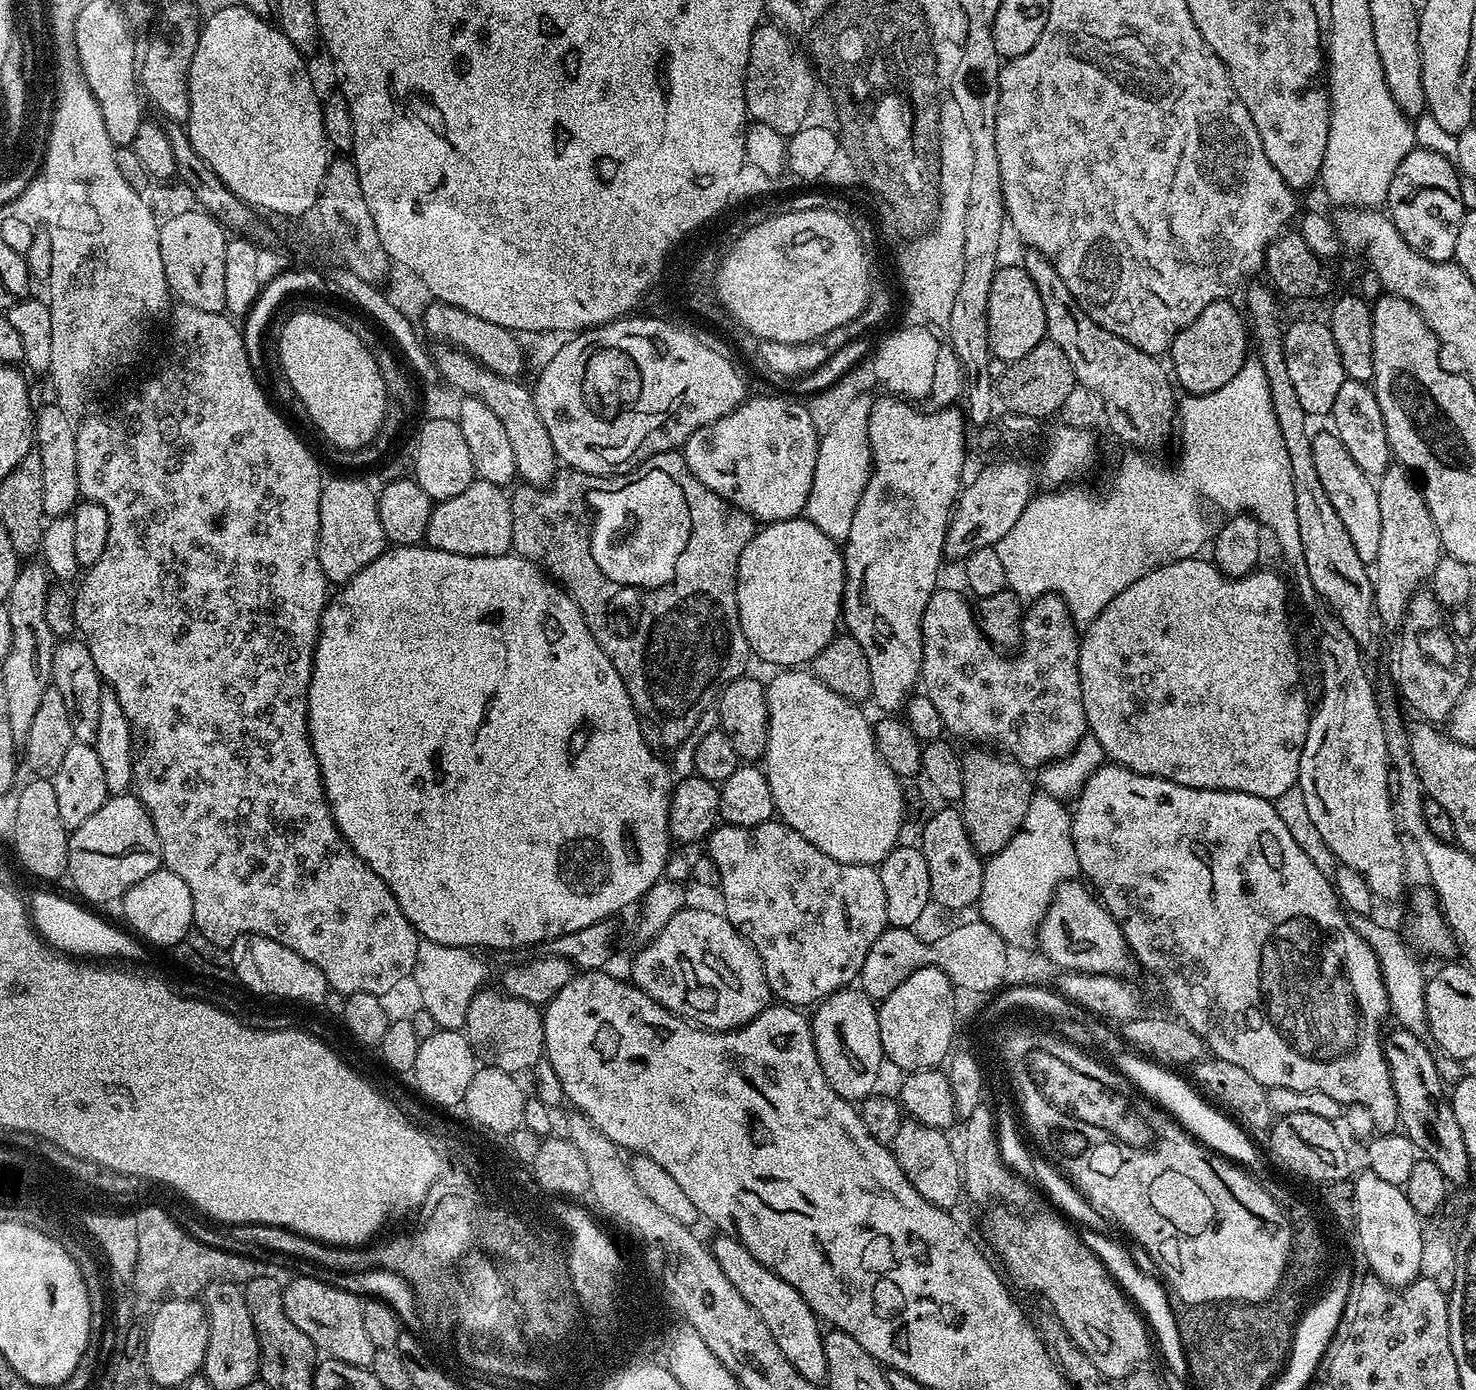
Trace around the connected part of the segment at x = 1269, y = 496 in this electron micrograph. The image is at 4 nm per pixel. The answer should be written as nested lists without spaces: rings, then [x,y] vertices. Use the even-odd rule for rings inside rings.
[[[1249,358],[1244,361],[1242,370],[1226,382],[1218,390],[1210,394],[1201,396],[1185,395],[1178,404],[1178,440],[1180,436],[1180,469],[1177,472],[1170,472],[1166,468],[1155,468],[1152,465],[1151,455],[1141,454],[1139,451],[1129,451],[1129,456],[1120,464],[1120,469],[1116,472],[1116,485],[1108,492],[1105,500],[1096,500],[1096,496],[1084,486],[1060,486],[1055,490],[1048,490],[1045,496],[1033,495],[1029,500],[1026,510],[1022,510],[1022,518],[1014,522],[1010,529],[1010,534],[1002,542],[1002,555],[1006,566],[1006,578],[1008,588],[1015,592],[1017,596],[1025,601],[1031,602],[1037,596],[1044,596],[1048,592],[1055,592],[1066,602],[1070,610],[1072,620],[1077,626],[1087,626],[1091,620],[1098,618],[1098,614],[1109,602],[1126,590],[1134,582],[1138,582],[1140,576],[1145,576],[1151,568],[1159,568],[1161,564],[1169,564],[1175,560],[1186,560],[1197,555],[1196,552],[1205,544],[1210,536],[1208,524],[1204,521],[1204,508],[1200,505],[1200,496],[1205,496],[1208,500],[1213,500],[1220,508],[1230,508],[1229,510],[1239,510],[1241,513],[1251,513],[1265,529],[1272,531],[1274,539],[1280,543],[1280,548],[1284,551],[1284,560],[1298,574],[1304,572],[1304,555],[1302,554],[1302,538],[1298,535],[1298,514],[1294,510],[1294,478],[1292,477],[1292,467],[1290,466],[1290,454],[1286,452],[1286,442],[1282,440],[1282,430],[1278,428],[1278,418],[1274,416],[1274,402],[1270,402],[1270,386],[1266,382],[1266,370],[1262,370],[1259,359]]]

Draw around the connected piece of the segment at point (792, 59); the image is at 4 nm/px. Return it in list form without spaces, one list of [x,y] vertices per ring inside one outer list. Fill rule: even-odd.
[[[761,23],[760,27],[752,32],[750,58],[744,75],[744,93],[749,117],[757,124],[765,124],[771,126],[773,130],[778,130],[778,134],[782,134],[785,138],[794,135],[799,128],[809,123],[812,97],[815,96],[818,87],[809,57],[796,49],[796,44],[791,38],[793,37],[776,23]]]

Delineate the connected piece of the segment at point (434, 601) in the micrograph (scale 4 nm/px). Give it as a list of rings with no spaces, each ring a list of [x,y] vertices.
[[[392,546],[389,547],[370,566],[358,570],[347,584],[335,589],[334,595],[325,603],[320,614],[320,633],[316,636],[316,647],[312,649],[312,677],[308,683],[308,737],[312,740],[312,753],[320,767],[320,779],[324,782],[324,797],[328,800],[328,809],[332,811],[338,830],[344,835],[348,845],[392,888],[394,898],[406,914],[406,918],[415,926],[425,940],[444,943],[450,947],[464,947],[471,950],[480,948],[524,948],[527,944],[543,945],[553,936],[570,934],[586,926],[594,926],[600,920],[612,918],[615,912],[635,905],[644,899],[646,890],[656,880],[665,875],[664,867],[668,864],[668,798],[674,787],[674,776],[669,765],[664,764],[648,749],[648,740],[644,737],[645,725],[636,711],[634,702],[610,658],[598,646],[594,634],[586,626],[578,606],[569,598],[559,583],[553,582],[537,565],[515,554],[503,556],[463,556],[450,554],[427,546]]]

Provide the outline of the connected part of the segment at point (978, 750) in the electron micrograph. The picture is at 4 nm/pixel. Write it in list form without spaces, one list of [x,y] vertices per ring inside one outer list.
[[[972,746],[962,756],[962,798],[958,801],[970,842],[981,857],[1001,852],[1024,826],[1034,795],[1034,780],[1029,769],[1017,760],[988,746]]]

